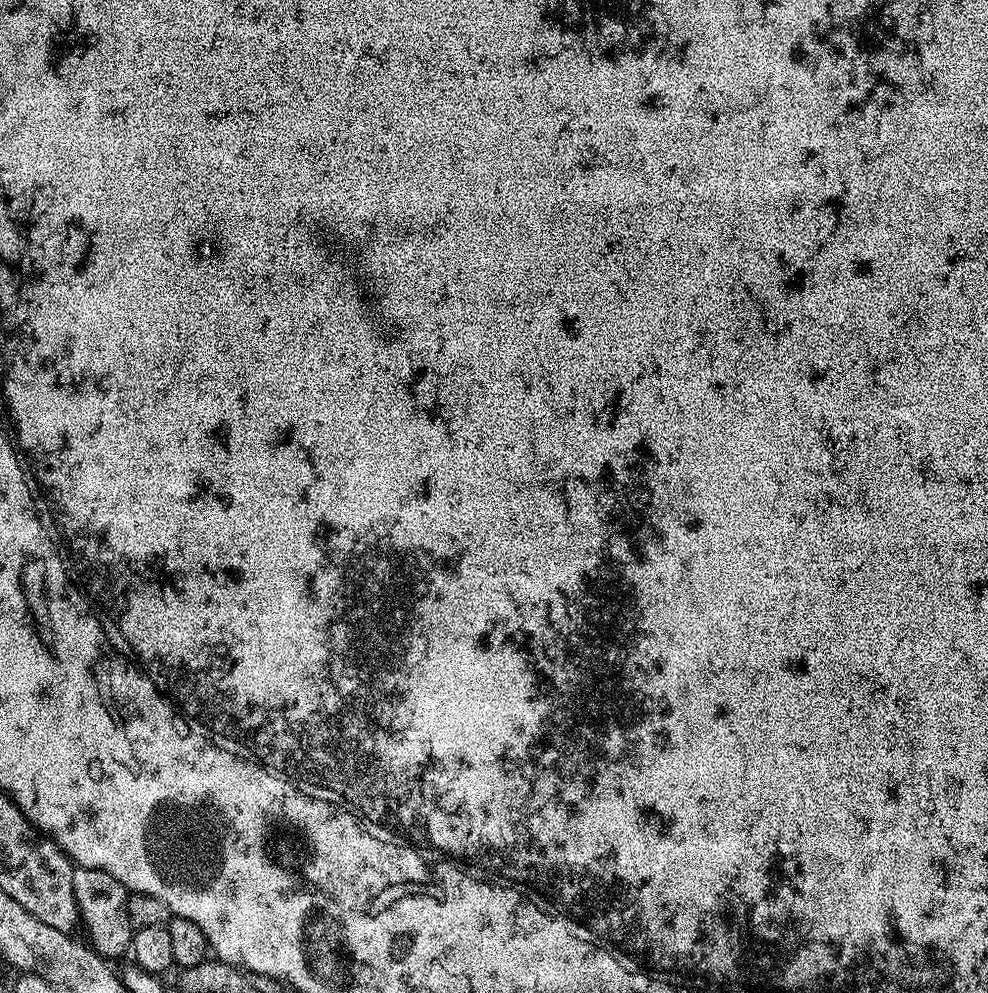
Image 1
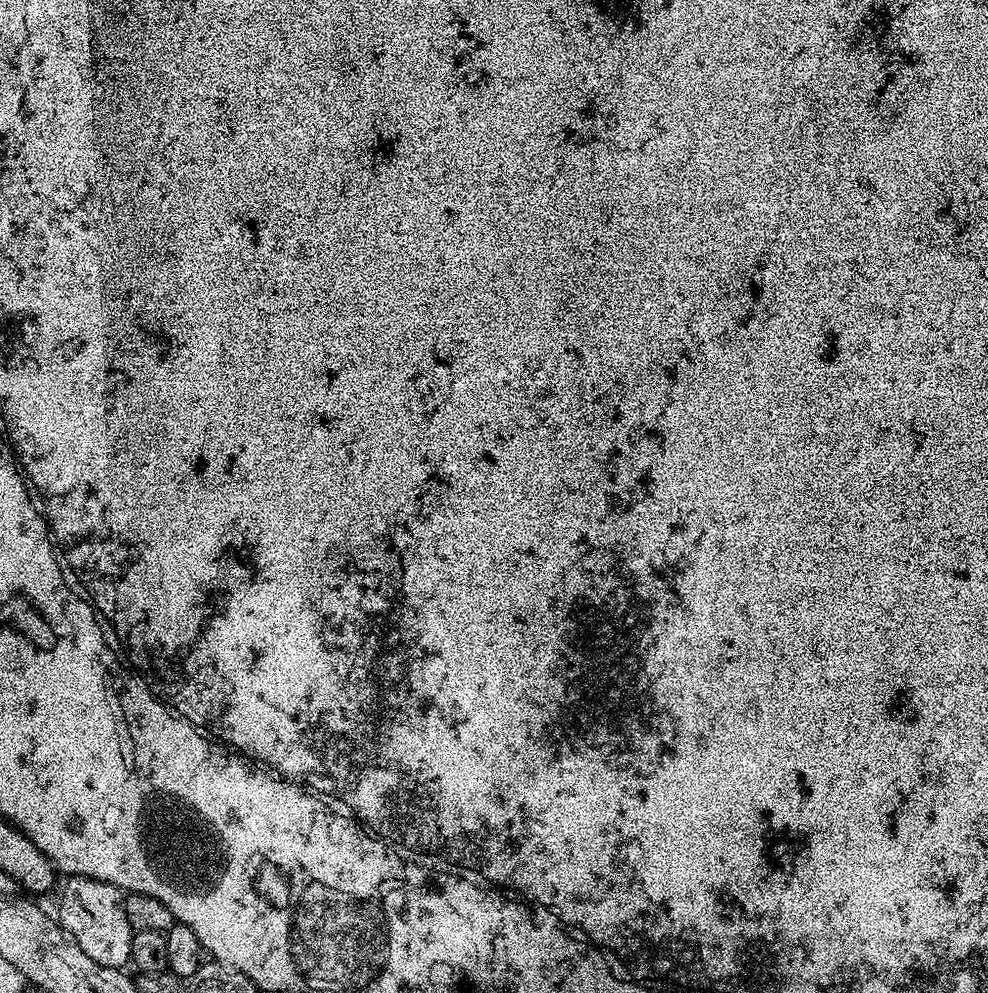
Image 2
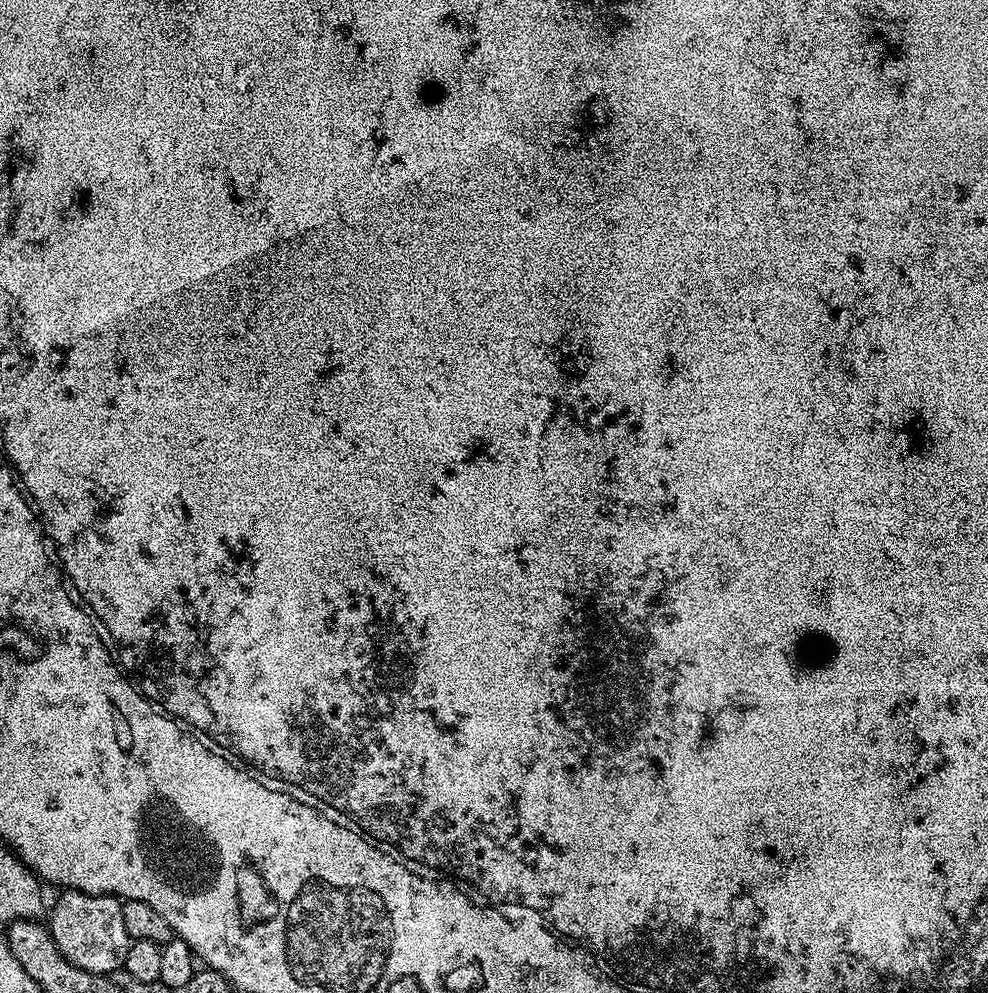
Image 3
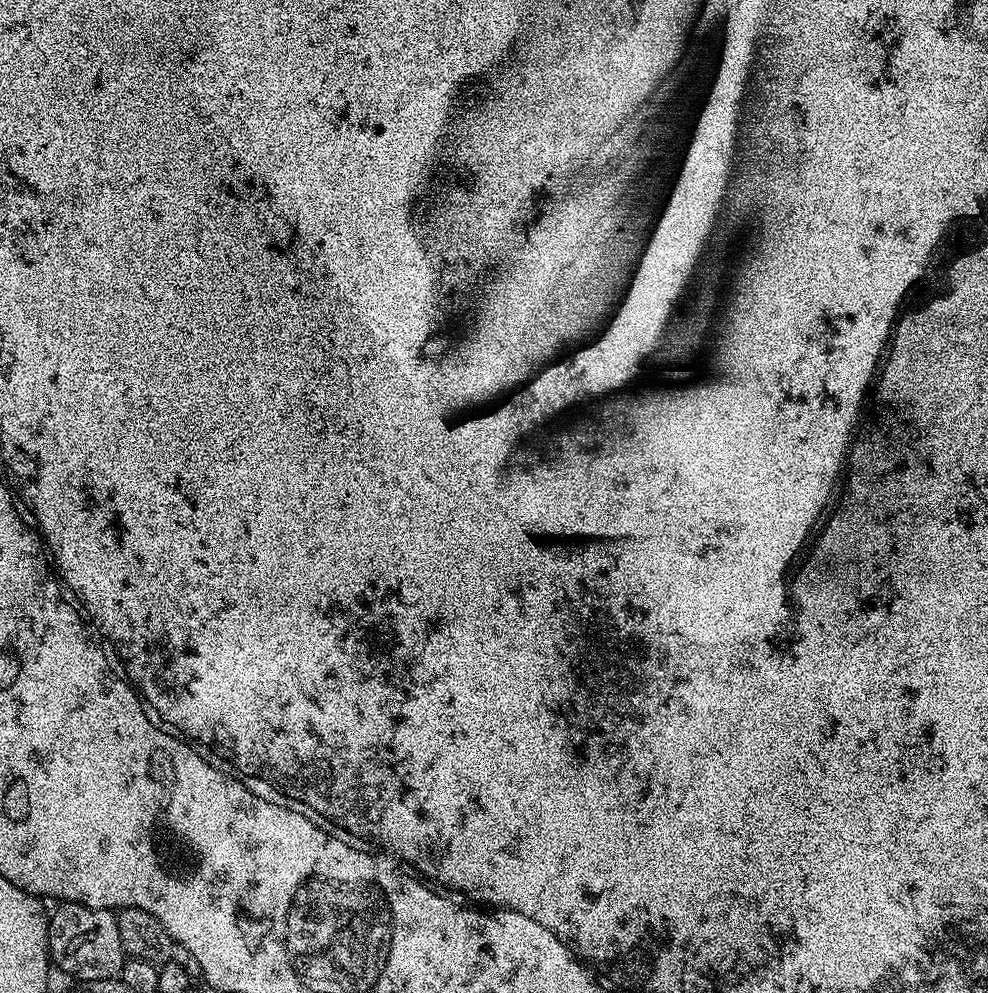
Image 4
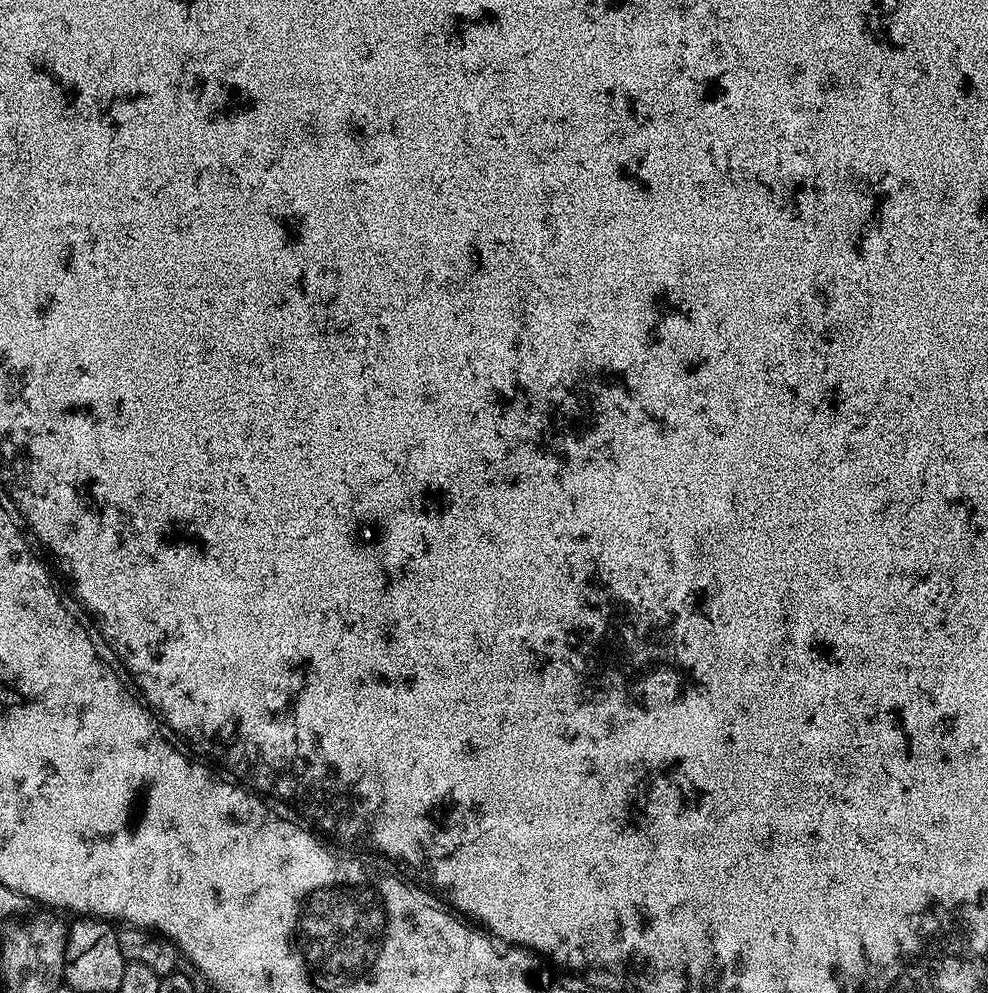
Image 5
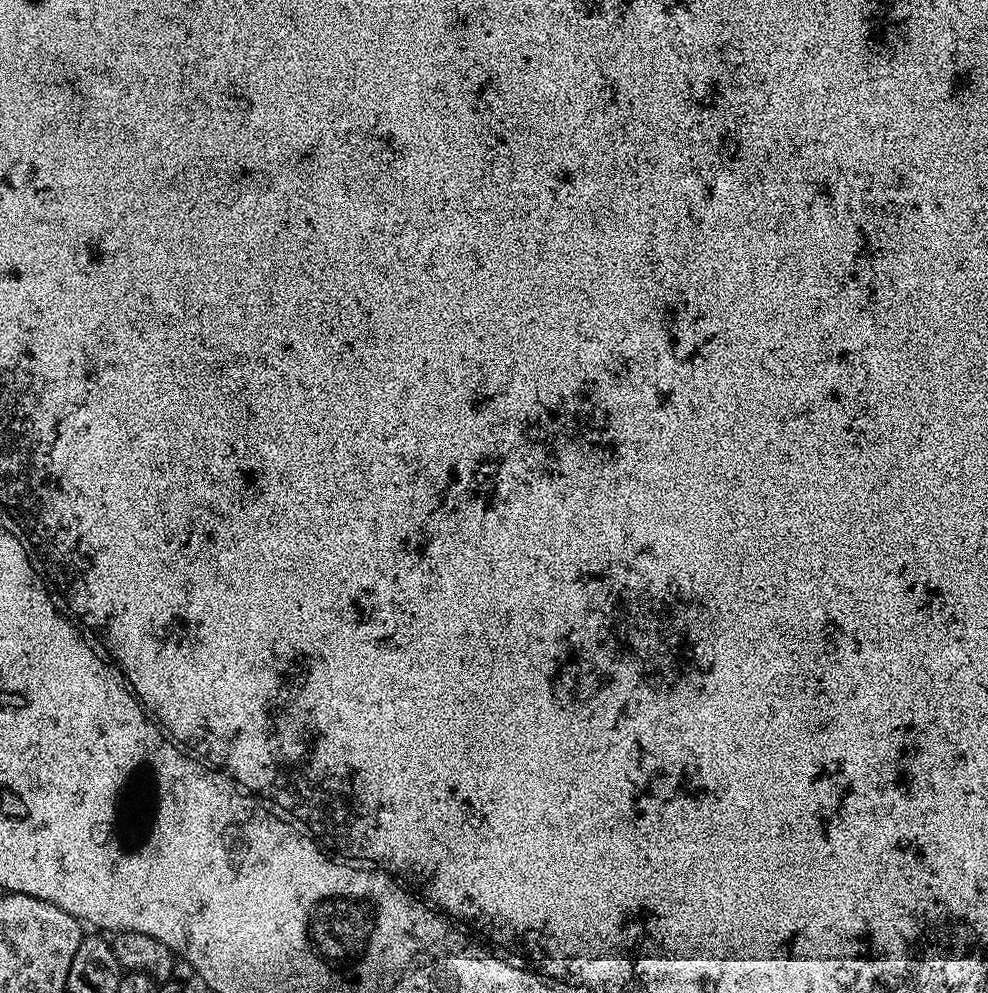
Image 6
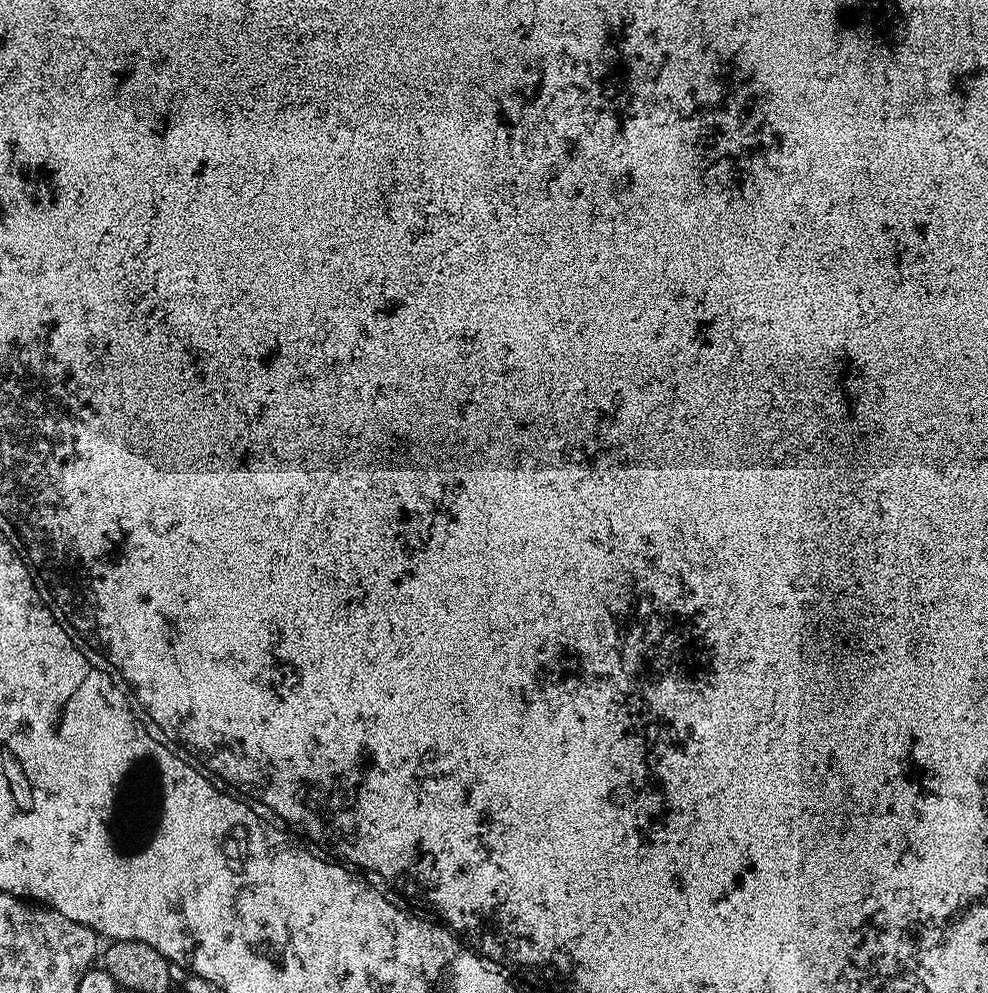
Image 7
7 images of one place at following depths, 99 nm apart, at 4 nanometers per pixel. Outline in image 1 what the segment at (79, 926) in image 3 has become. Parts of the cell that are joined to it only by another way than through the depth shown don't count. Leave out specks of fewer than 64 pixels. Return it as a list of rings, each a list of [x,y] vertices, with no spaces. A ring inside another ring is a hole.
[[[73,867],[72,881],[74,882],[74,898],[76,899],[76,910],[79,923],[84,924],[88,931],[87,943],[93,952],[105,958],[120,956],[129,951],[132,946],[133,926],[128,913],[129,891],[106,870],[97,868]]]

